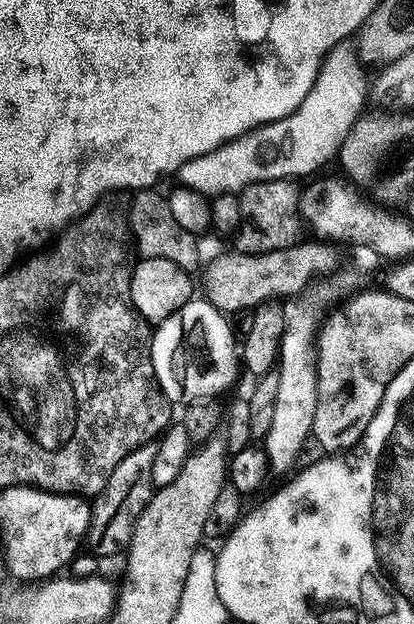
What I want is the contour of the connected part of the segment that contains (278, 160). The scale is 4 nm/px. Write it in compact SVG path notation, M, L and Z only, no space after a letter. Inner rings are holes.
M339 42L325 54L312 89L304 95L303 101L289 115L278 121L271 121L266 125L248 129L245 133L232 137L230 141L225 142L215 151L211 151L207 155L199 155L195 159L183 163L183 167L175 174L176 180L181 180L178 182L186 189L194 189L206 195L240 194L241 190L260 181L302 179L301 177L308 178L310 175L316 174L321 171L316 171L316 169L323 168L332 157L334 160L340 154L341 145L347 139L351 127L357 122L357 118L362 116L361 107L369 93L369 77L368 75L366 77L363 68L365 68L364 64L356 48L350 42Z

